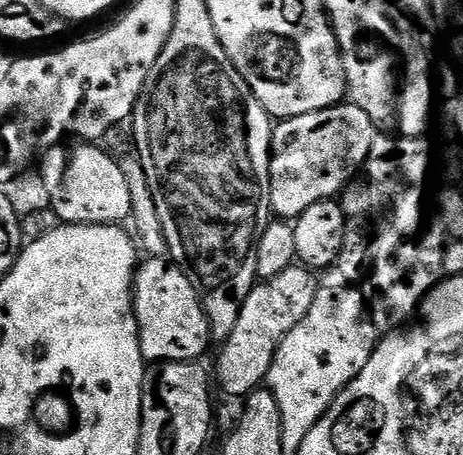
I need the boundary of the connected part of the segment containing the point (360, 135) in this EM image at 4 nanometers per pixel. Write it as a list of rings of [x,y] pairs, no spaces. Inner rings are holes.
[[[339,104],[320,112],[308,112],[304,116],[279,121],[274,126],[274,139],[270,145],[271,211],[279,219],[297,220],[301,214],[308,212],[308,208],[312,208],[312,204],[333,199],[339,191],[351,185],[353,178],[350,177],[365,167],[375,133],[376,124],[368,112],[353,104]]]

